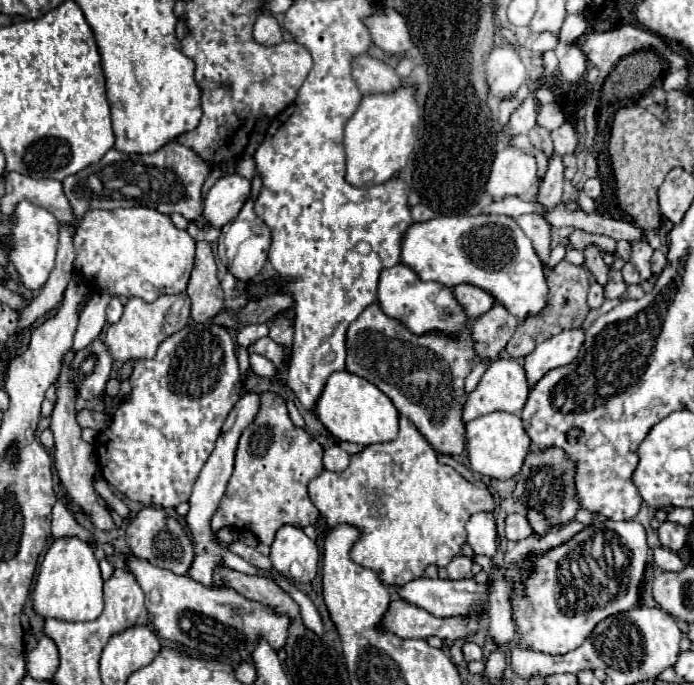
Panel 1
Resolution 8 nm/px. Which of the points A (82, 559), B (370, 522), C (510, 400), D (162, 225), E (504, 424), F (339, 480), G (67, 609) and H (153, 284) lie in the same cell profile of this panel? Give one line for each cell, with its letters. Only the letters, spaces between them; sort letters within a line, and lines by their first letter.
A G
B F
C
D H
E

